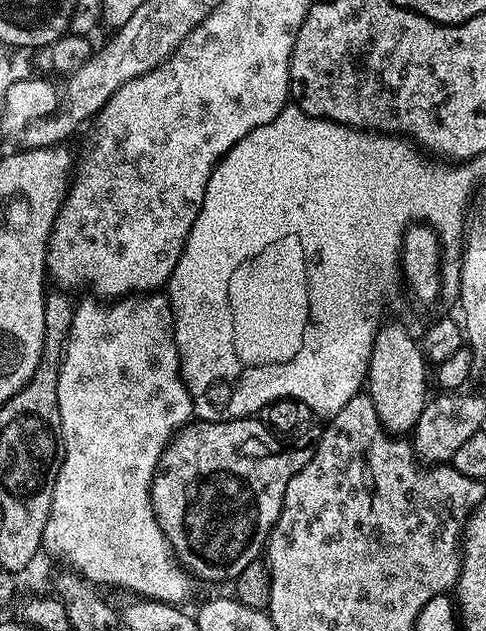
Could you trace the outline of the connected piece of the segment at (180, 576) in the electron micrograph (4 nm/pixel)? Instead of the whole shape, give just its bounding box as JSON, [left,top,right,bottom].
[44,291,194,605]

